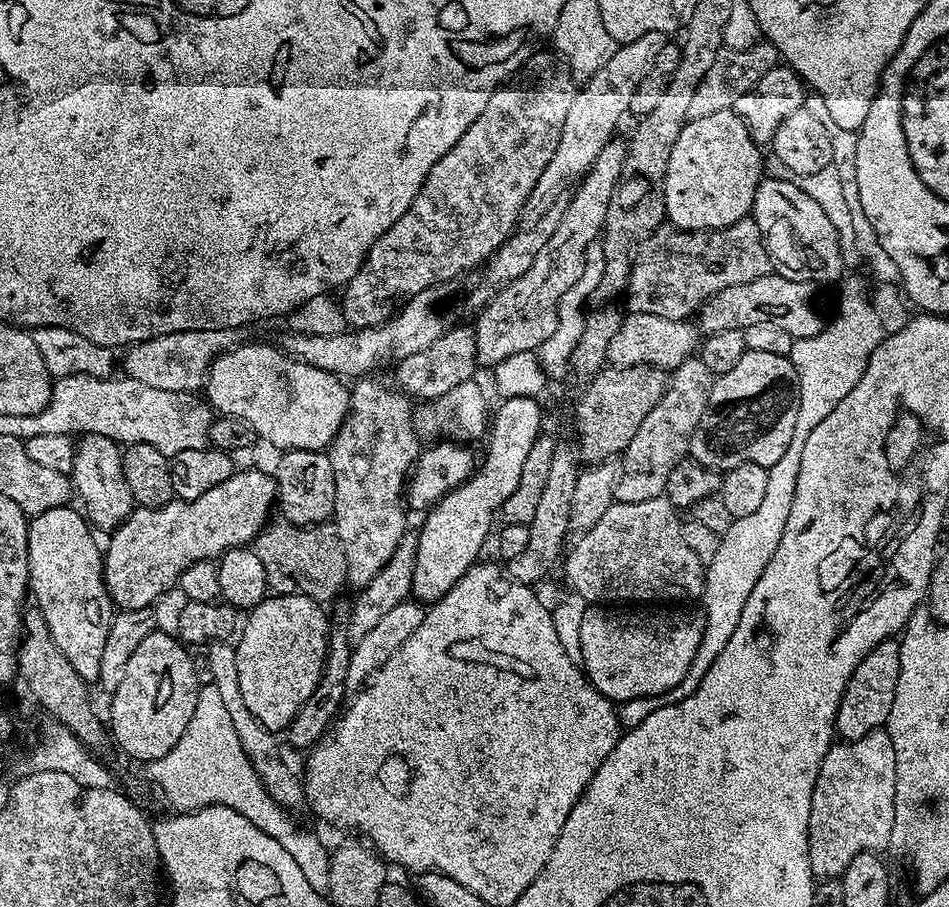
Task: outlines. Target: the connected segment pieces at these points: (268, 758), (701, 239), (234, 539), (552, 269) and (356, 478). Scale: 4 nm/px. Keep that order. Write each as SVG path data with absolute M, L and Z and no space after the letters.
M228 642L211 643L207 645L206 652L208 652L208 672L212 675L209 676L211 683L218 686L226 710L230 710L230 722L234 722L234 734L238 734L244 747L244 753L250 758L270 798L274 798L274 802L278 802L286 810L293 810L292 808L298 807L299 804L303 805L305 798L301 777L297 773L295 776L288 769L287 762L280 757L280 748L276 745L277 737L274 733L266 726L262 726L262 722L258 722L258 718L254 718L250 710L246 710L246 702L242 699L242 690L238 686L238 658L235 647Z
M751 218L706 232L683 232L680 228L661 226L641 244L632 261L626 308L628 312L658 314L658 318L688 320L695 317L700 305L718 294L718 290L754 282L754 278L771 272L764 233Z
M258 469L249 472L237 470L222 486L214 486L202 494L202 498L182 500L173 498L169 504L161 508L137 507L123 520L119 526L107 537L108 548L103 549L104 581L108 587L108 597L112 599L117 609L129 612L152 608L159 596L177 587L181 574L194 562L216 560L232 548L242 548L251 545L258 533L269 523L268 511L273 511L277 503L276 481Z
M613 138L606 146L602 146L602 154L594 158L592 165L588 167L586 175L579 181L576 194L572 201L564 208L562 222L558 222L558 230L550 234L550 242L542 246L538 258L534 258L530 270L522 274L522 278L514 278L502 294L498 294L487 306L475 317L474 327L476 330L476 363L477 365L490 366L501 365L504 360L522 351L535 353L542 346L542 342L550 338L554 328L558 326L560 299L583 274L584 264L587 262L587 250L601 239L604 231L604 219L606 218L606 206L610 206L610 194L614 194L614 186L618 182L618 174L622 174L622 162L626 158L626 144L623 139Z
M360 378L350 388L350 407L335 439L327 449L330 466L334 466L334 531L346 550L348 584L353 589L365 588L390 562L394 550L409 531L406 513L406 481L411 477L416 461L420 459L422 440L416 431L414 404L409 397L395 387L383 384L376 378Z

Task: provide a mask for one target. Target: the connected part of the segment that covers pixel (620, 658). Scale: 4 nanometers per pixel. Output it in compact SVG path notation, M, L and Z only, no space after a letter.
M588 606L582 614L582 665L584 674L607 700L623 702L634 698L660 696L682 678L694 662L694 654L702 642L704 613L691 612L688 606L668 606L665 612L611 612L608 606Z

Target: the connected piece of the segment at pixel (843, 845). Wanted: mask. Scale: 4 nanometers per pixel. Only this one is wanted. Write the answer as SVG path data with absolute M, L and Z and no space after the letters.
M875 728L866 738L833 743L814 782L814 794L810 802L810 822L808 823L808 857L813 877L843 877L846 866L863 852L879 853L888 848L890 834L894 830L894 782L896 763L894 762L894 742L884 728Z

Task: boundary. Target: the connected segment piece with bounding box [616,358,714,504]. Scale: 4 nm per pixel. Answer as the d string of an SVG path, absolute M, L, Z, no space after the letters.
M690 358L679 364L678 367L671 369L670 383L662 394L658 406L654 406L654 410L650 410L650 414L646 414L646 419L642 421L642 426L638 426L638 434L634 434L628 451L623 453L624 468L622 464L622 471L616 477L616 500L619 503L650 502L654 498L665 495L664 487L670 478L670 470L674 470L676 463L689 455L692 438L702 422L702 414L708 405L713 383L712 372L706 370L706 362L702 362L698 358Z

